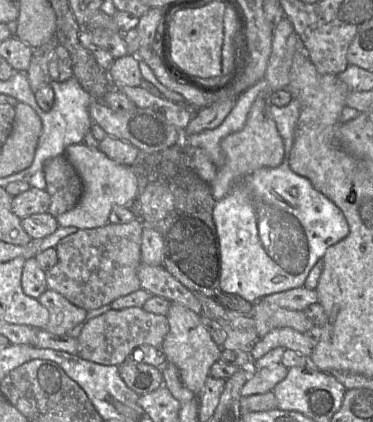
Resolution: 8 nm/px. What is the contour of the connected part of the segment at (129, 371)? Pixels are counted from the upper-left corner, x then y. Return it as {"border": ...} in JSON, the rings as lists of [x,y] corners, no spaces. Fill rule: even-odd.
{"border":[[[131,360],[119,365],[119,374],[129,388],[139,395],[149,394],[164,386],[160,368]]]}

